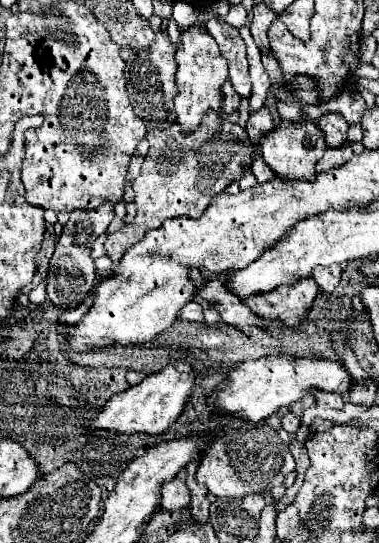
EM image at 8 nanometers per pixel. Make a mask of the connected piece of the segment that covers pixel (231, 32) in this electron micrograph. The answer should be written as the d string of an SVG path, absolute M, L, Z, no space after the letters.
M210 17L210 21L206 23L206 29L216 39L221 55L228 61L230 81L232 81L236 93L240 97L250 97L252 85L250 85L250 77L248 77L246 45L240 37L238 29L220 21L218 17Z

